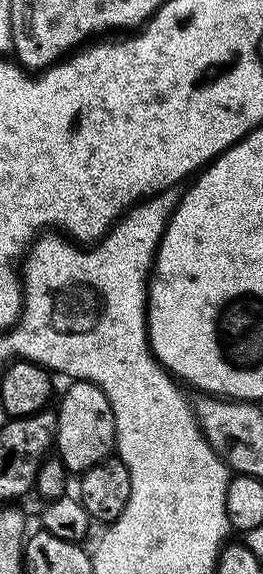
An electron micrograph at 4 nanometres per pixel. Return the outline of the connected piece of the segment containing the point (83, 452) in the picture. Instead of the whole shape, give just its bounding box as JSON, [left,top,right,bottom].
[54,380,116,474]

